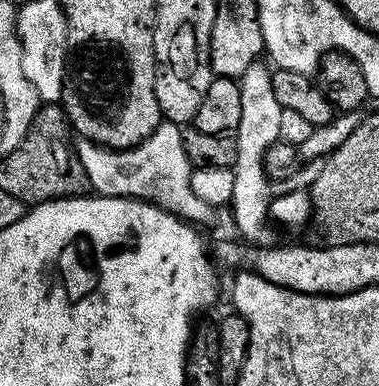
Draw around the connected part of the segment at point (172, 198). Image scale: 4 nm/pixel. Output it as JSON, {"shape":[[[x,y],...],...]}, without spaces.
{"shape":[[[162,120],[147,140],[143,140],[138,146],[132,146],[126,150],[112,150],[106,146],[96,146],[91,140],[81,138],[75,146],[78,164],[86,174],[88,185],[93,190],[97,189],[94,191],[102,198],[137,198],[141,202],[149,202],[151,205],[163,208],[191,223],[209,222],[212,220],[215,210],[199,196],[195,196],[195,192],[191,188],[194,167],[190,166],[189,157],[183,148],[181,131],[182,127],[178,123]]]}

